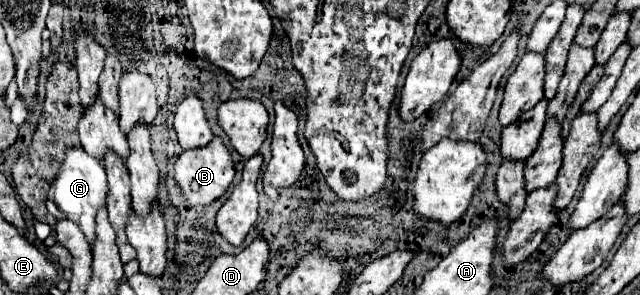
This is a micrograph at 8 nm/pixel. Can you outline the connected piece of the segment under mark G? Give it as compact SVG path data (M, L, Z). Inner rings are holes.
M74 148L68 150L66 160L62 164L60 174L56 176L48 198L52 202L58 204L58 208L80 226L80 230L84 232L84 236L88 238L88 244L92 246L92 238L94 238L94 228L96 228L96 210L106 208L104 206L104 198L108 198L108 182L104 178L104 166L88 156L82 148Z

